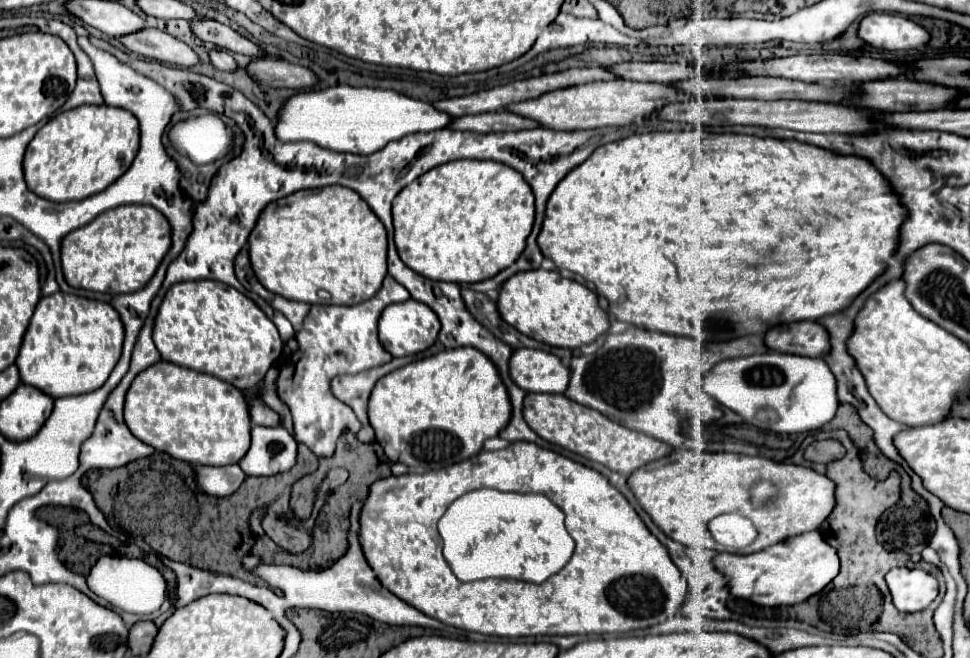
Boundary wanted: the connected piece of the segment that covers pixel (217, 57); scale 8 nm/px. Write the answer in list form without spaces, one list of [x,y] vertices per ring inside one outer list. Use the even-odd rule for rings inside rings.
[[[210,50],[210,62],[218,68],[218,70],[234,70],[236,62],[232,60],[232,56],[224,50]]]

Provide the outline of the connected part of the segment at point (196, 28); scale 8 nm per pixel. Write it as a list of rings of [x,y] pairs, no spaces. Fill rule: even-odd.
[[[200,20],[200,22],[190,22],[190,28],[192,32],[204,40],[204,42],[212,42],[220,48],[226,48],[226,50],[232,50],[232,52],[240,52],[240,54],[246,54],[246,56],[264,56],[262,50],[252,44],[250,40],[242,38],[236,30],[232,30],[230,26],[226,24],[220,24],[216,20]]]

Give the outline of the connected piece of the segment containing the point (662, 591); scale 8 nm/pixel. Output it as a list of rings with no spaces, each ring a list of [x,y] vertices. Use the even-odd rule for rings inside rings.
[[[512,442],[502,450],[482,450],[480,454],[476,454],[472,460],[464,460],[458,464],[452,464],[444,470],[430,470],[424,474],[402,474],[402,476],[388,476],[382,480],[376,480],[370,490],[368,490],[368,498],[364,500],[364,506],[360,510],[360,546],[364,550],[366,562],[372,566],[376,578],[380,580],[380,584],[390,590],[392,594],[396,594],[400,600],[408,602],[408,606],[424,612],[426,616],[432,616],[448,626],[456,626],[462,630],[470,630],[470,632],[480,632],[480,634],[494,634],[494,636],[506,636],[506,638],[516,638],[516,636],[538,636],[538,634],[610,634],[610,632],[628,632],[628,630],[636,630],[636,628],[650,628],[658,622],[664,622],[666,618],[674,616],[678,612],[678,608],[684,604],[686,594],[688,594],[688,584],[682,580],[680,570],[672,564],[668,550],[650,534],[650,530],[644,526],[644,522],[640,520],[640,516],[634,512],[634,508],[628,504],[628,500],[596,470],[586,468],[584,464],[578,464],[562,454],[556,454],[552,450],[540,448],[536,444],[530,442]],[[478,488],[498,488],[502,492],[540,492],[544,496],[548,496],[556,506],[562,508],[562,512],[566,514],[566,530],[568,534],[574,538],[576,542],[576,550],[574,556],[570,558],[570,562],[558,572],[552,574],[548,580],[544,580],[542,584],[528,584],[528,582],[512,582],[512,580],[486,579],[480,582],[460,582],[454,572],[448,568],[448,562],[442,556],[442,542],[440,542],[440,534],[436,530],[438,520],[442,518],[442,514],[446,512],[446,508],[452,504],[452,500],[460,498],[462,494],[470,492],[470,490],[478,490]]]

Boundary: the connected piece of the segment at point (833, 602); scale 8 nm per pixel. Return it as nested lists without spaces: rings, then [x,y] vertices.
[[[836,430],[836,432],[830,432],[830,436],[838,438],[842,442],[842,446],[846,448],[846,456],[842,460],[834,460],[830,464],[812,464],[812,462],[800,462],[812,470],[816,470],[818,474],[826,474],[826,478],[830,478],[836,486],[836,506],[832,510],[832,514],[826,518],[826,522],[820,526],[820,532],[830,538],[830,544],[838,550],[838,556],[840,556],[840,574],[816,596],[812,596],[810,600],[806,600],[804,604],[800,606],[794,606],[794,614],[798,620],[804,620],[824,632],[834,632],[834,634],[860,634],[860,632],[878,632],[874,630],[874,620],[878,618],[880,610],[882,610],[882,594],[884,592],[890,592],[886,582],[884,582],[884,576],[888,570],[896,568],[896,566],[904,566],[904,552],[888,552],[884,550],[878,540],[876,540],[876,522],[880,518],[880,514],[888,508],[888,506],[894,506],[900,498],[900,478],[898,476],[890,476],[888,480],[884,482],[878,482],[874,478],[870,478],[864,470],[862,470],[862,464],[860,464],[860,458],[858,458],[858,448],[854,446],[854,442],[850,440],[850,436],[844,432],[844,430]]]

